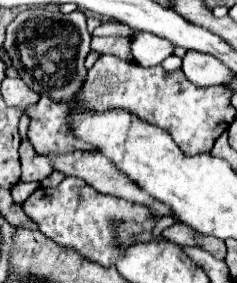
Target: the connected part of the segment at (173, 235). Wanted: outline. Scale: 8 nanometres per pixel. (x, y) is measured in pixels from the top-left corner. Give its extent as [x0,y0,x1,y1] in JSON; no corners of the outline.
[162,224,192,246]

